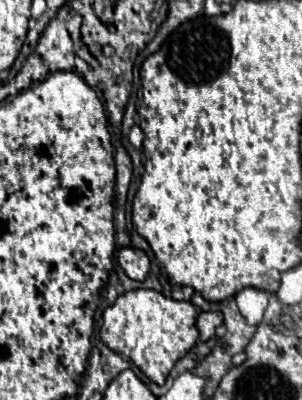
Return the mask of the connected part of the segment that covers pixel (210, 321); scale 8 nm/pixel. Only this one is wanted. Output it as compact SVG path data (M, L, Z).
M202 312L202 314L198 316L200 340L202 340L202 342L210 340L220 324L222 324L222 314L220 314L220 312Z

